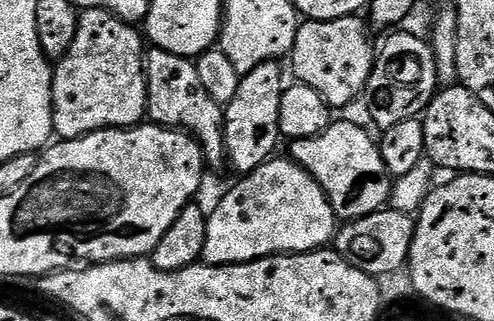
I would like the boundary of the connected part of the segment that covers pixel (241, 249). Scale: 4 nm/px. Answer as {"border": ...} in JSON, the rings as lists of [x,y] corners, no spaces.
{"border":[[[273,158],[247,173],[221,198],[213,212],[207,213],[206,246],[202,257],[206,264],[245,264],[263,256],[314,252],[333,243],[338,231],[336,210],[319,182],[291,158]]]}

